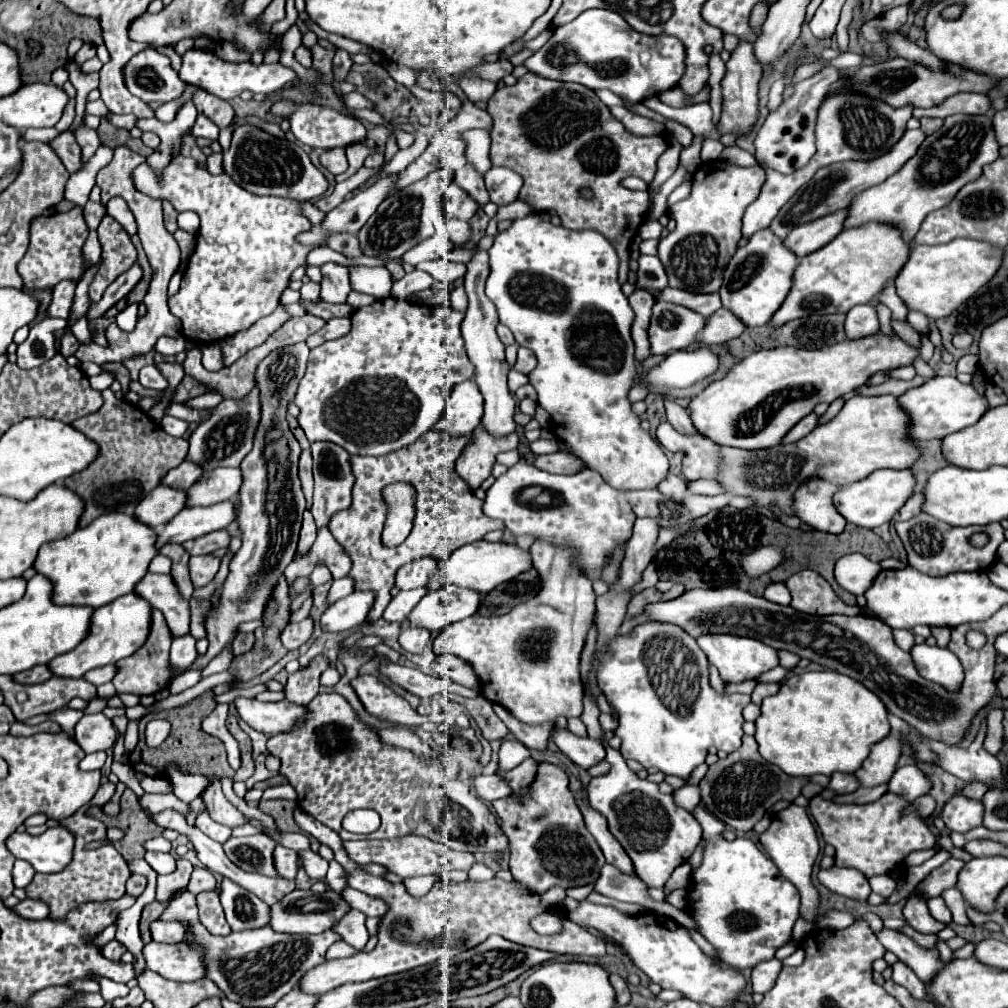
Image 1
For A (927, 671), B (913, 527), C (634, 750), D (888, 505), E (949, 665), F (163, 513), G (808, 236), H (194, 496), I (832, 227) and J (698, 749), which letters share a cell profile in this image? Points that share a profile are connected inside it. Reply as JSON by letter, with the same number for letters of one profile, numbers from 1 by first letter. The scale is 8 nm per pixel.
{"A":1,"B":2,"C":3,"D":4,"E":1,"F":5,"G":6,"H":7,"I":6,"J":3}

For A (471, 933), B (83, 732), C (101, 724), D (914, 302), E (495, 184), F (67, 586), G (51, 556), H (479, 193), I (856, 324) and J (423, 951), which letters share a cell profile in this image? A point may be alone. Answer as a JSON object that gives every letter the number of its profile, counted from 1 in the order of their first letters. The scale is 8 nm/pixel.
{"A":1,"B":2,"C":2,"D":3,"E":4,"F":5,"G":5,"H":6,"I":7,"J":1}

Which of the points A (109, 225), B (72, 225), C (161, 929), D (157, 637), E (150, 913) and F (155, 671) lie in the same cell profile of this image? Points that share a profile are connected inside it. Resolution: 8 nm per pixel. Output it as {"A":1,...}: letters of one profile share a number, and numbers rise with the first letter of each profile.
{"A":1,"B":2,"C":3,"D":4,"E":5,"F":4}

